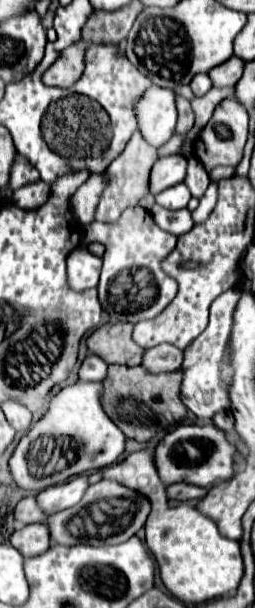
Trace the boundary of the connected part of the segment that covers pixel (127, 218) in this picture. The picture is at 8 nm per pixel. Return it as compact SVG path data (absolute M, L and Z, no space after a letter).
M136 205L124 211L124 215L112 223L92 221L85 227L84 243L97 241L106 247L102 275L98 283L98 297L104 313L112 323L118 321L146 321L160 315L166 305L176 297L178 283L162 271L162 261L176 249L176 235L160 229L150 211Z

